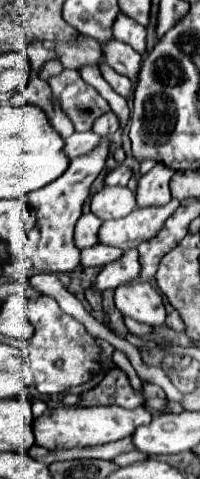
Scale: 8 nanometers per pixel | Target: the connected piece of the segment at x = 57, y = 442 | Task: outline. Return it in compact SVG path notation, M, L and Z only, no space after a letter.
M57 406L49 408L45 414L35 418L35 440L39 446L49 450L59 448L77 448L77 446L97 446L115 442L127 436L133 436L133 432L141 424L149 424L153 414L141 406L135 410L125 410L121 406Z

